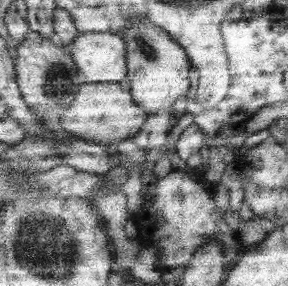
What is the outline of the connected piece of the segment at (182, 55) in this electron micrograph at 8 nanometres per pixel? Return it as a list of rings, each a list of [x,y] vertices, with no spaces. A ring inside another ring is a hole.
[[[136,24],[124,30],[124,40],[128,42],[128,86],[132,98],[148,110],[148,114],[158,114],[160,110],[174,110],[180,96],[192,90],[192,68],[186,50],[172,38],[166,30],[152,24]]]

